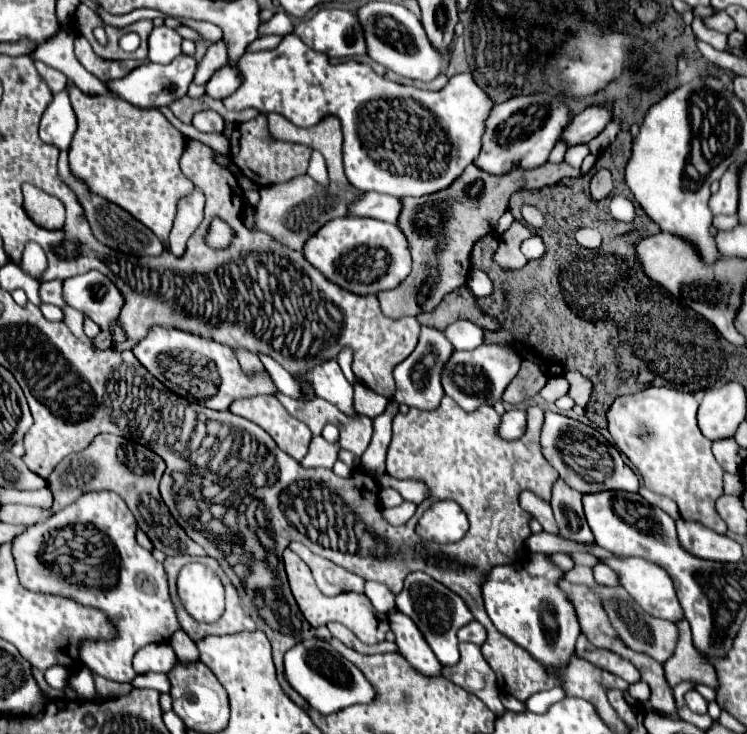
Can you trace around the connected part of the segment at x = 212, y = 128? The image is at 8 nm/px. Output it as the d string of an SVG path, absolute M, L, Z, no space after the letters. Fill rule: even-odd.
M204 110L204 112L194 116L192 126L196 130L200 130L200 132L222 132L224 130L224 120L222 120L222 116L218 112Z

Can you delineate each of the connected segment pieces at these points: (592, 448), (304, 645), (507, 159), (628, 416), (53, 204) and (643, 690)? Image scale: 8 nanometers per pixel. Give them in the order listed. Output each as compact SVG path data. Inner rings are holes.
M546 412L540 432L540 446L544 458L560 474L560 478L580 494L596 494L604 490L628 490L638 492L638 476L624 464L620 452L592 426L578 420Z
M312 638L306 642L300 642L292 646L284 654L284 668L286 668L286 680L290 686L314 708L323 715L335 713L354 704L368 704L374 698L374 690L368 684L368 680L360 674L360 670L348 662L342 654L336 650L330 650L332 646L326 640Z
M532 94L512 98L496 104L486 118L486 130L482 136L482 150L474 164L492 176L504 176L510 170L534 170L548 160L550 150L560 140L564 126L568 126L568 108L552 94Z
M650 386L634 396L620 396L606 412L614 446L640 470L644 486L672 498L684 520L696 520L718 534L726 534L726 522L716 512L716 500L724 494L724 470L712 454L712 442L704 438L696 422L698 402L692 394Z
M25 183L22 186L24 209L26 214L46 230L59 230L65 222L65 210L62 203L37 187Z
M636 682L636 684L632 684L632 686L628 688L628 694L630 694L634 700L638 700L638 702L646 702L646 700L648 700L648 684Z

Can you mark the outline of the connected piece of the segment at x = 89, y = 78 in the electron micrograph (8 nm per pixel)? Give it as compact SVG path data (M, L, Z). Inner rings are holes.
M64 30L58 32L48 42L40 44L30 54L30 58L40 60L40 62L64 72L68 76L68 80L74 82L86 94L108 94L108 88L94 74L84 70L84 66L80 66L80 62L74 56L74 36Z

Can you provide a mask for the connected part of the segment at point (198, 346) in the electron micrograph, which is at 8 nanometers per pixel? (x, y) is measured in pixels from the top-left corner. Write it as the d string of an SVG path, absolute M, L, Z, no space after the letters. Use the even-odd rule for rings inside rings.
M152 326L148 336L140 340L132 352L138 358L138 362L168 390L172 390L188 402L212 410L226 410L238 398L276 392L276 386L268 374L246 376L236 360L236 354L228 346L196 338L194 334L184 334L182 330Z

